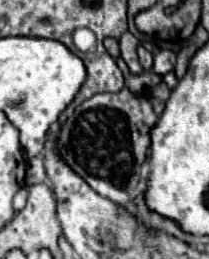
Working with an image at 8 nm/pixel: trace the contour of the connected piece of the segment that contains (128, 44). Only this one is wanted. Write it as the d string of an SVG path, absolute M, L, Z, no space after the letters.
M125 32L125 34L119 38L121 58L127 62L127 68L129 68L131 74L141 74L141 72L143 72L143 68L141 68L141 64L139 64L139 60L137 60L137 52L135 52L137 44L139 44L139 40L137 40L133 34L129 34L129 32Z

